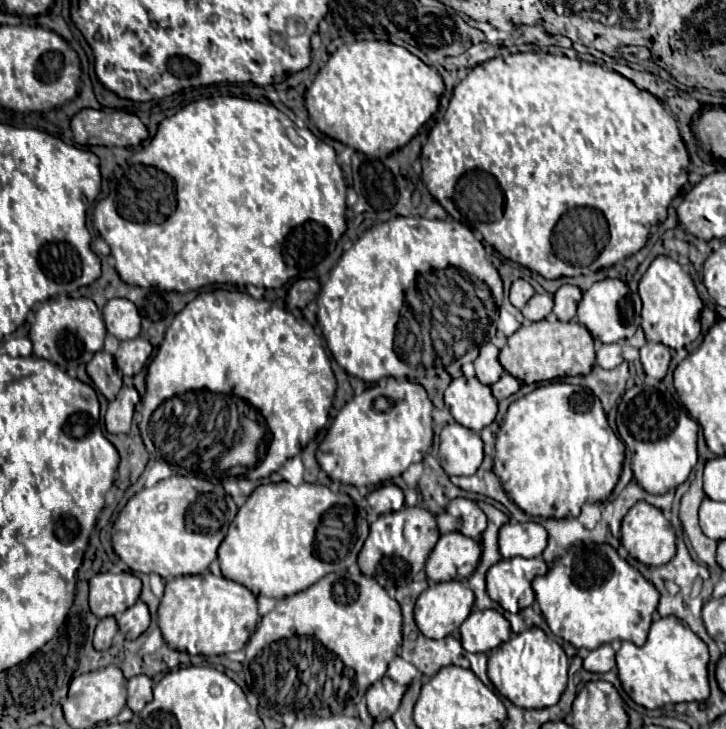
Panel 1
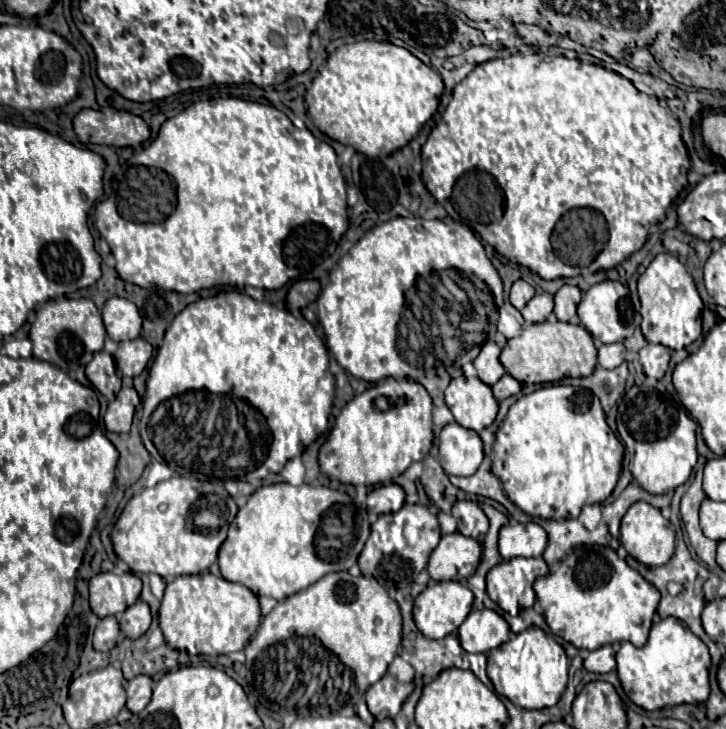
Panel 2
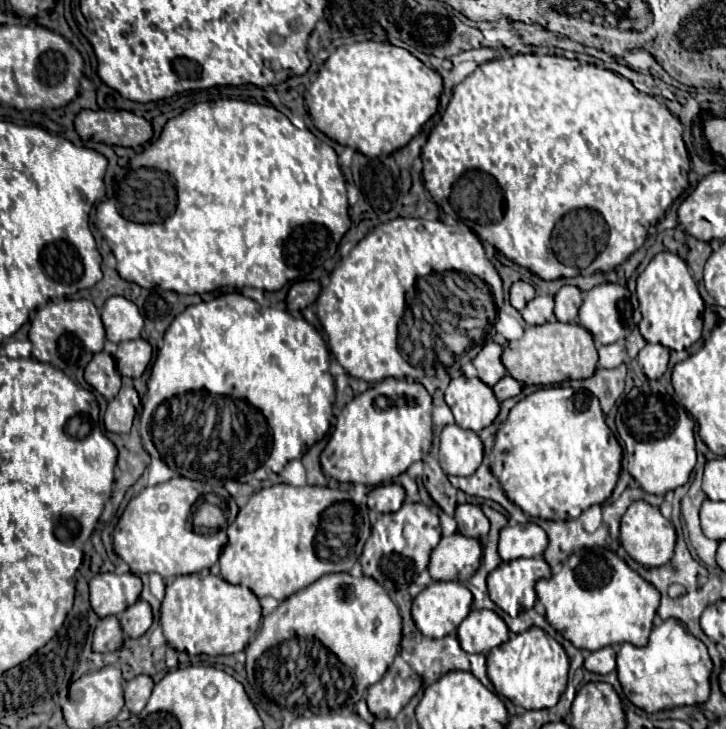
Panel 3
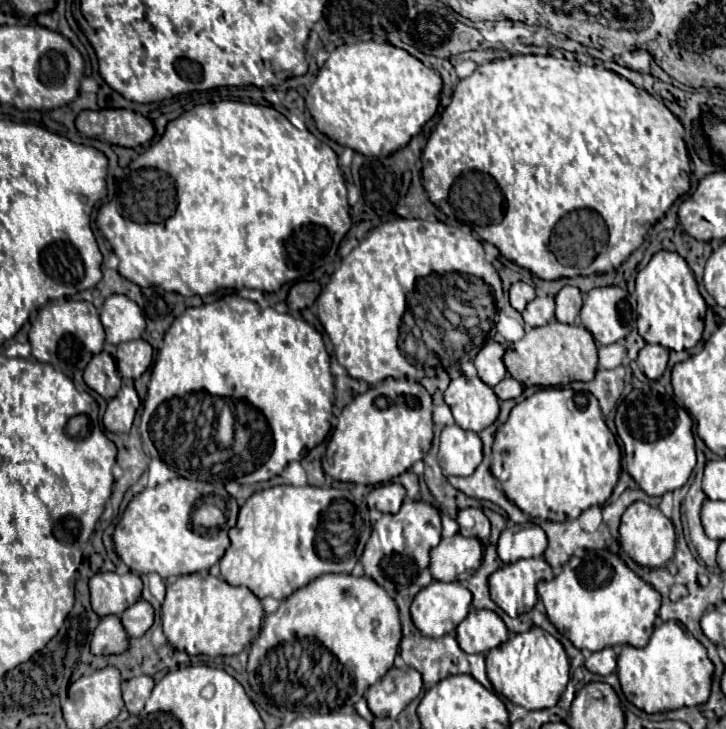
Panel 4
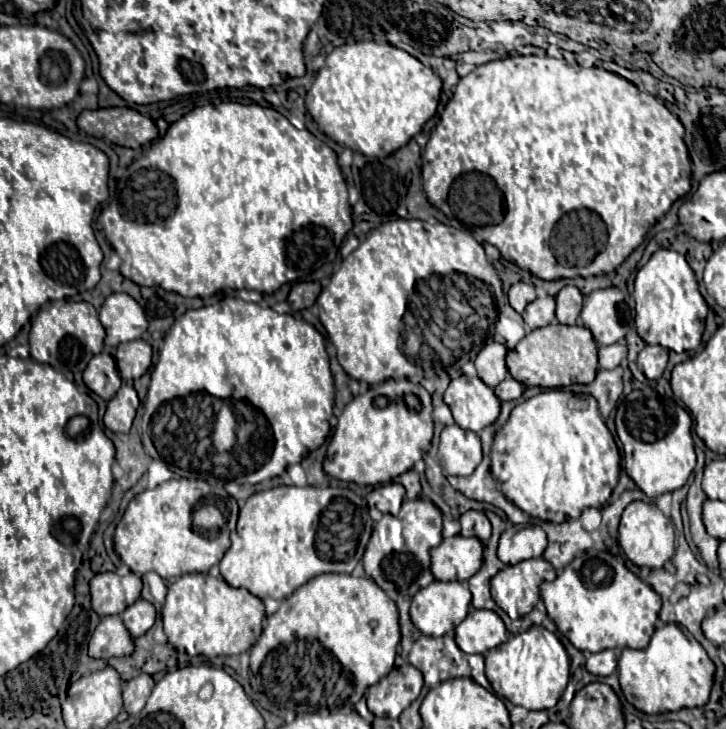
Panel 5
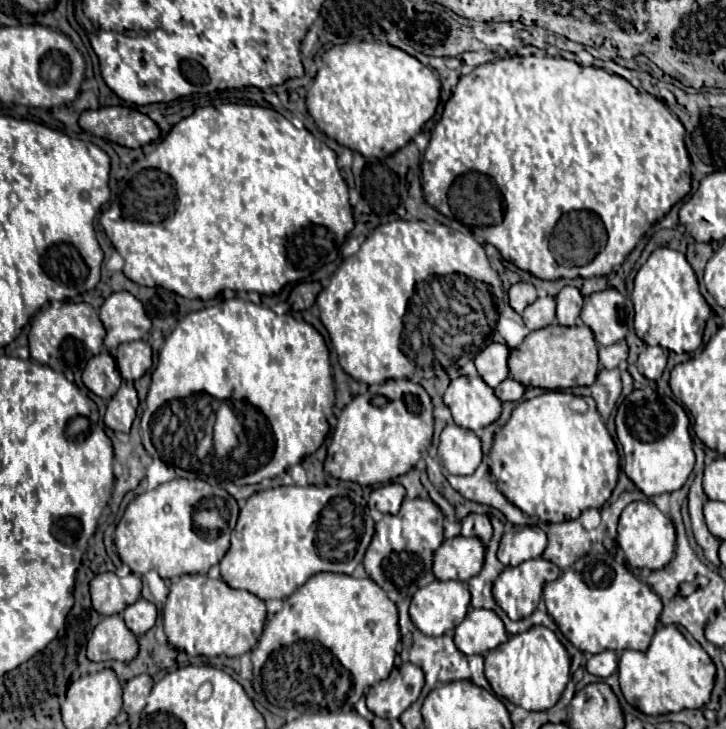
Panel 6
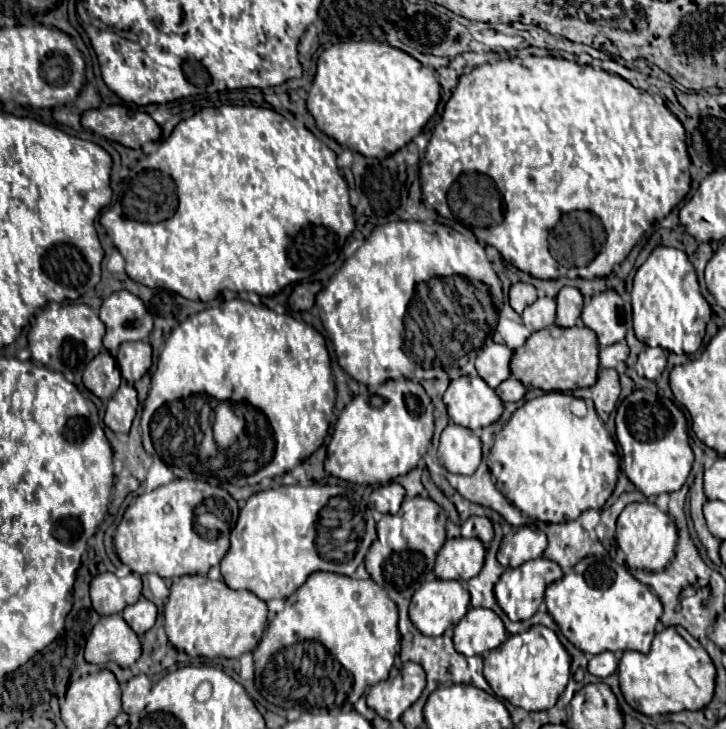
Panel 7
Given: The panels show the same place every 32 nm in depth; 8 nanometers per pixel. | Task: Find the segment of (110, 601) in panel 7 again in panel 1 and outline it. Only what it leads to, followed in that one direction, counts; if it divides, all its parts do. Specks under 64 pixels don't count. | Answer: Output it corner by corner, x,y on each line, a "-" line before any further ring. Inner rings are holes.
102,572
90,578
90,610
98,618
116,616
128,608
120,574

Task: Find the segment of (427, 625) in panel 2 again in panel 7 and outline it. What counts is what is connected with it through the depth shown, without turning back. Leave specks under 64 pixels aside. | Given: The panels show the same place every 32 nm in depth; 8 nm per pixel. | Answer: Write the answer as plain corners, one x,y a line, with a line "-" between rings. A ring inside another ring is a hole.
432,580
416,590
410,602
410,620
426,636
442,636
468,612
470,596
458,580

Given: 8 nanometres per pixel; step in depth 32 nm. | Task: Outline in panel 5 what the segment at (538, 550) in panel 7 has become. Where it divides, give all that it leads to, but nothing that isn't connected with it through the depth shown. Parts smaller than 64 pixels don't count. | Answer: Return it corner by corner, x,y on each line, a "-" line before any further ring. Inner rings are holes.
522,524
502,532
498,544
498,558
504,564
518,564
528,558
538,558
546,550
546,534
540,526

